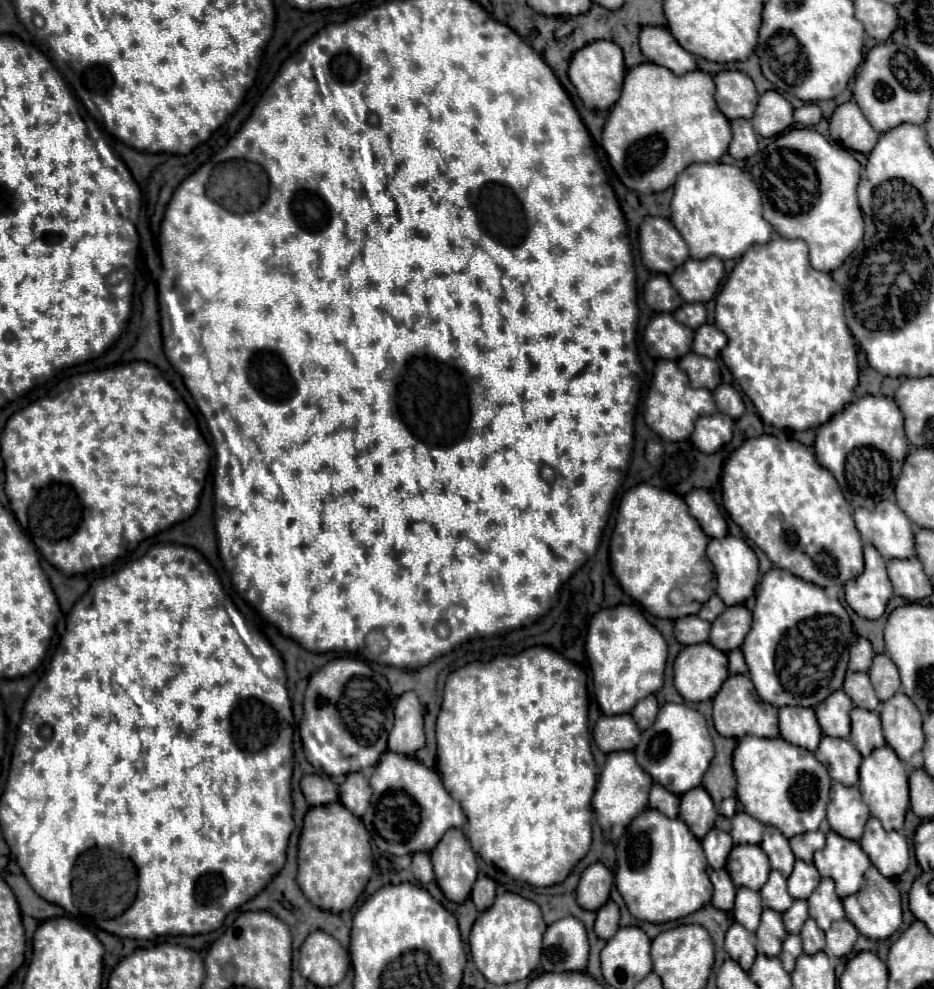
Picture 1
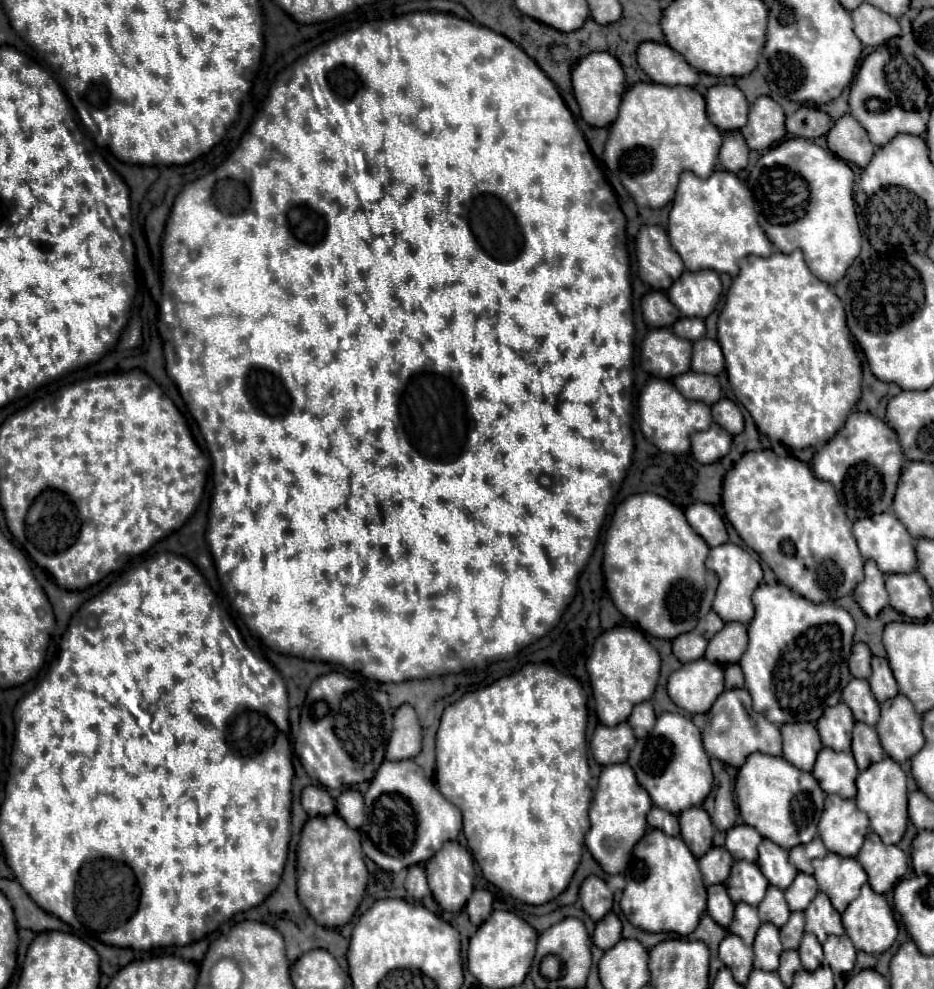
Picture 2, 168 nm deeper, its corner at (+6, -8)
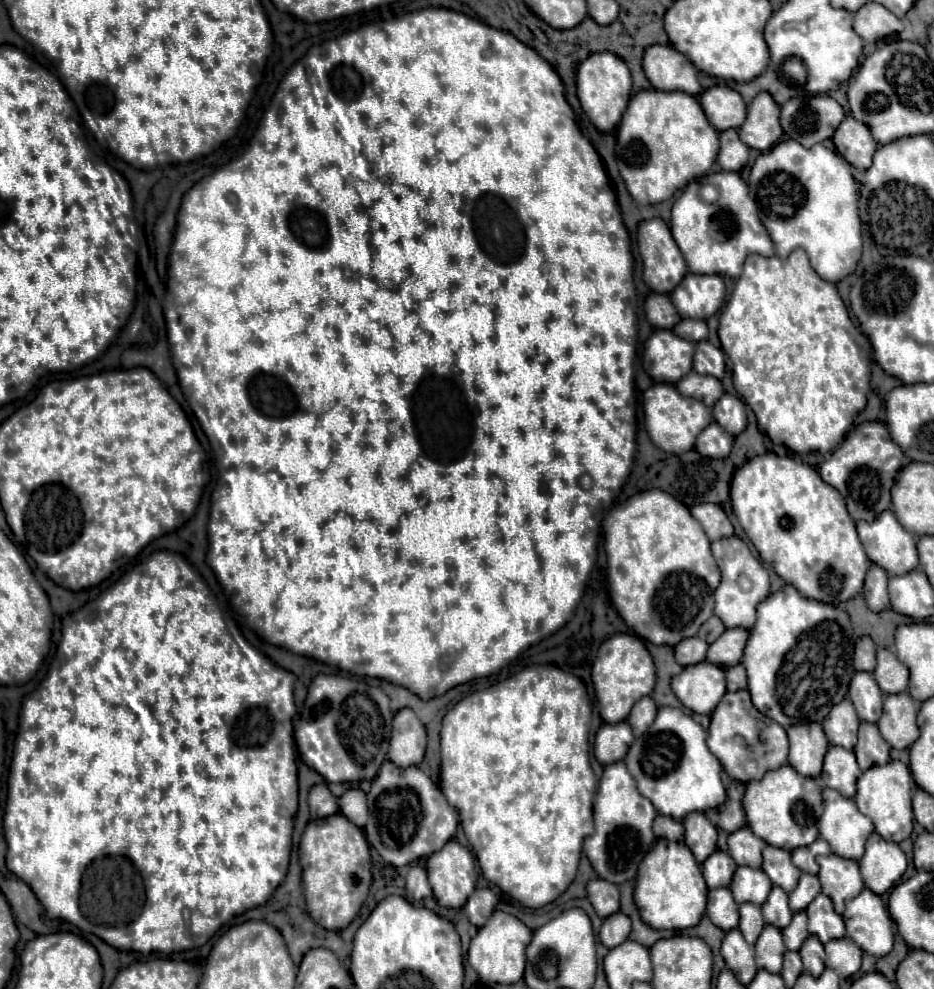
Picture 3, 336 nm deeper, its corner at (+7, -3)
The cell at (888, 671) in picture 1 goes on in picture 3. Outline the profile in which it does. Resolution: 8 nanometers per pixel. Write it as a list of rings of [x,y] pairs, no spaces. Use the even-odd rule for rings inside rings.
[[[877,649],[877,667],[873,677],[885,695],[901,693],[907,689],[907,667],[899,663],[891,649]]]

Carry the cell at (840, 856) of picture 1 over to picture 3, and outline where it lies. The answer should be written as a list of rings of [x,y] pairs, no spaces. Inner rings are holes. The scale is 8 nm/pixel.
[[[831,853],[827,857],[817,857],[817,863],[821,867],[819,881],[823,893],[831,897],[835,911],[843,913],[845,903],[859,895],[859,891],[863,889],[863,879],[857,861]]]

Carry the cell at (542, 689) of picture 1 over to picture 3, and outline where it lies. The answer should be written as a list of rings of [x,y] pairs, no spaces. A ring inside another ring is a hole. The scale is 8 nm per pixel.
[[[531,665],[529,669],[523,669],[504,680],[499,681],[497,685],[475,691],[461,699],[453,709],[447,711],[443,717],[443,727],[441,727],[441,791],[459,811],[461,827],[465,831],[467,841],[473,847],[473,853],[477,855],[479,867],[491,883],[495,883],[503,893],[511,895],[515,901],[519,901],[525,907],[539,909],[551,901],[555,901],[575,879],[579,859],[581,859],[581,849],[583,849],[583,839],[591,835],[593,831],[593,797],[595,797],[595,773],[589,765],[589,723],[591,723],[592,705],[585,691],[585,685],[581,679],[577,679],[571,673],[561,671],[555,665]]]

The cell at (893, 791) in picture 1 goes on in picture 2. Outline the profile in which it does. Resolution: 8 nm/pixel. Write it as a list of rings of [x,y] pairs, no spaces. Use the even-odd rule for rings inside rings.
[[[884,758],[876,764],[870,764],[864,772],[856,778],[856,806],[868,816],[870,828],[884,840],[884,844],[898,844],[906,832],[908,824],[908,790],[906,790],[906,776],[898,762],[892,758]]]

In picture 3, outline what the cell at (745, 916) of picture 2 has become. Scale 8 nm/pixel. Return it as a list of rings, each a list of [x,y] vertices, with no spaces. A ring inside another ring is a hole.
[[[743,903],[739,907],[739,915],[741,915],[739,931],[743,933],[745,941],[749,945],[753,945],[757,941],[757,937],[761,935],[763,927],[765,927],[765,921],[763,921],[763,915],[761,915],[761,907],[753,905],[753,903]]]

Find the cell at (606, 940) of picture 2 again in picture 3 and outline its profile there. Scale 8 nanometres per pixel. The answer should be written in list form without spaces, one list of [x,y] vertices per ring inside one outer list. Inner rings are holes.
[[[615,913],[603,921],[603,927],[599,931],[601,943],[611,949],[623,943],[631,933],[631,919],[625,913]]]

